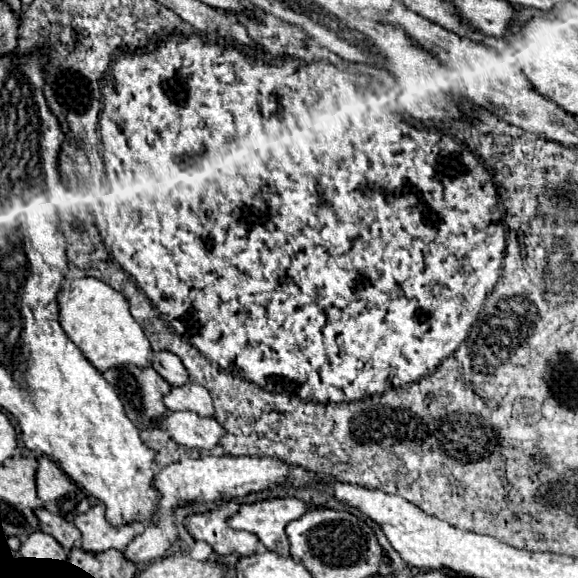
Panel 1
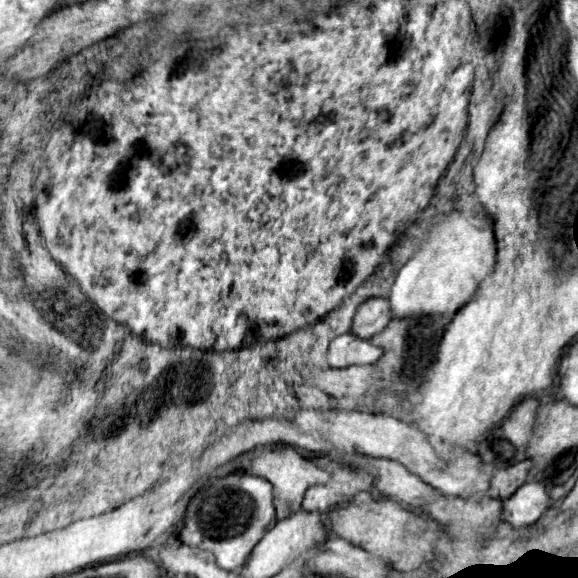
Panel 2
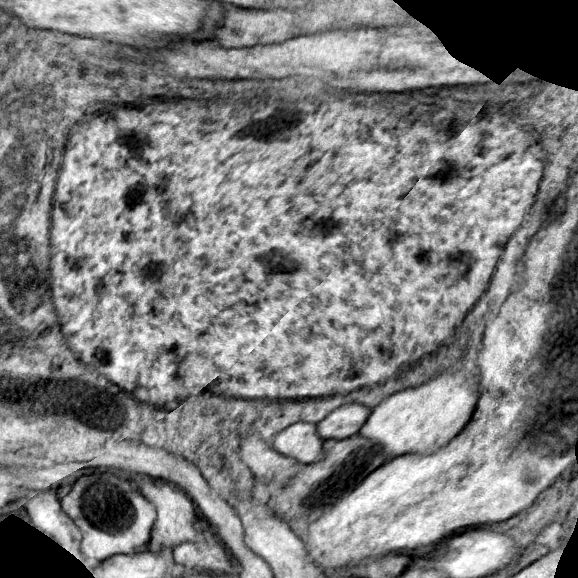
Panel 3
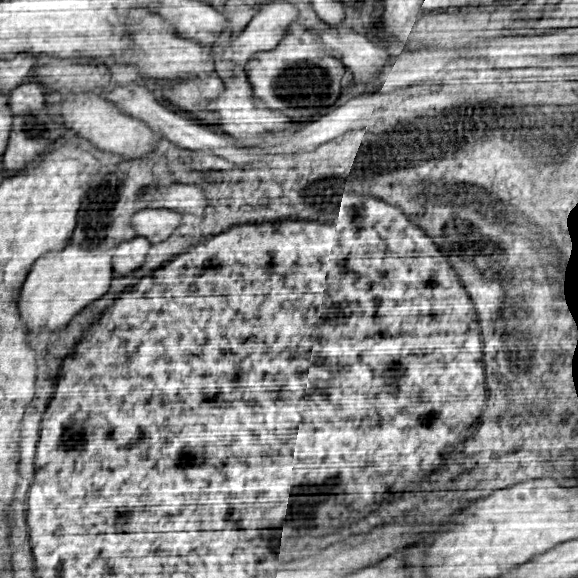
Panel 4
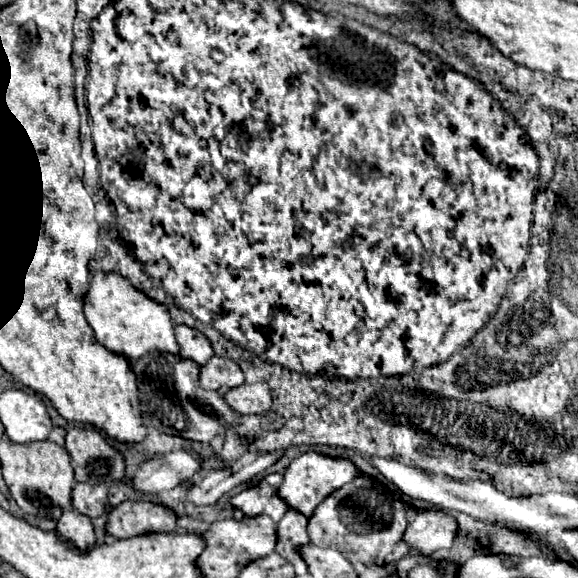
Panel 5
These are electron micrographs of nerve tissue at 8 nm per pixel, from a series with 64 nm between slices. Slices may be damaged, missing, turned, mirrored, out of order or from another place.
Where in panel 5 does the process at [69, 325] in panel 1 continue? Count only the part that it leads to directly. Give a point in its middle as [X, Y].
[124, 320]

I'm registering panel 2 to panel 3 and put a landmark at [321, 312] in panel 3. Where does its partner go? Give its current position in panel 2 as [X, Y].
[310, 232]

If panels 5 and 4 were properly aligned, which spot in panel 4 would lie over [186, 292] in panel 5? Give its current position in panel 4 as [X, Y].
[126, 307]

